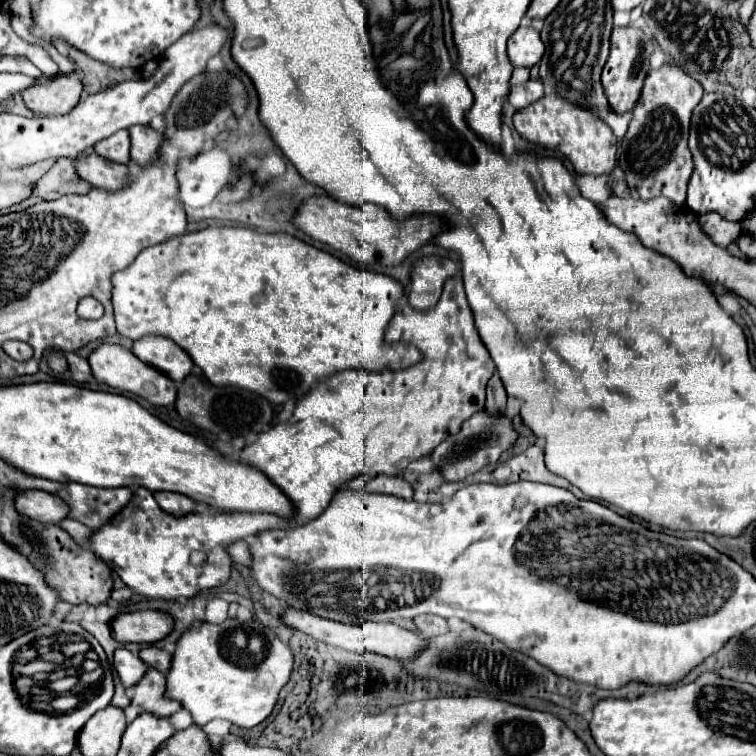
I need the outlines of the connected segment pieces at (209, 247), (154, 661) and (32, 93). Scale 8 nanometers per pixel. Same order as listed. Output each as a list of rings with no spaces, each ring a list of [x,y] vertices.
[[[209,226],[209,228],[197,230],[197,232],[179,234],[175,238],[169,238],[167,242],[159,242],[155,246],[143,248],[139,252],[139,256],[125,270],[119,270],[111,276],[111,284],[113,284],[115,322],[117,322],[119,334],[123,334],[131,340],[139,340],[149,334],[171,338],[185,352],[191,354],[193,362],[205,372],[205,376],[211,384],[239,386],[239,388],[261,394],[263,398],[267,398],[273,404],[283,404],[287,400],[299,400],[299,398],[303,398],[303,394],[307,394],[315,386],[315,382],[319,382],[321,378],[331,376],[335,372],[341,372],[341,370],[349,370],[349,368],[365,368],[365,370],[407,368],[407,366],[423,360],[423,354],[415,346],[405,344],[405,342],[395,342],[395,344],[387,342],[385,344],[385,338],[383,338],[385,328],[387,328],[389,320],[393,318],[399,300],[405,296],[405,288],[403,288],[403,284],[399,284],[399,280],[395,280],[387,274],[379,274],[379,272],[371,272],[365,268],[345,264],[339,258],[331,256],[329,252],[323,252],[323,250],[309,246],[293,236],[287,236],[287,234],[265,234],[265,232],[257,232],[257,230],[241,228],[241,226],[213,226],[213,228]]]
[[[155,646],[143,648],[143,650],[139,652],[139,658],[141,658],[147,666],[151,666],[151,668],[163,672],[163,674],[165,674],[165,672],[169,670],[169,666],[171,666],[171,654],[167,654],[167,652],[161,650],[161,648],[155,648]]]
[[[75,68],[69,74],[39,76],[35,86],[23,90],[23,100],[29,110],[41,116],[67,114],[81,98],[83,72]]]

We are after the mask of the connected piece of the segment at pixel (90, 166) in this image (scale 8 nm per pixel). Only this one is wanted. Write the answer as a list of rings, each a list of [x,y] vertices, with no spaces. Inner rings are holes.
[[[89,152],[87,158],[79,160],[77,172],[91,186],[103,188],[107,192],[121,190],[121,188],[125,188],[129,184],[129,168],[125,164],[109,162],[109,160],[101,158],[95,152]]]

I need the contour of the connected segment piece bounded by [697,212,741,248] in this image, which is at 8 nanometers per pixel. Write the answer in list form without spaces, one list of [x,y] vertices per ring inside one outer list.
[[[707,212],[707,214],[699,216],[697,220],[699,220],[701,230],[703,230],[715,244],[719,244],[719,246],[723,246],[723,248],[725,248],[727,244],[735,242],[735,240],[739,238],[739,234],[741,234],[741,228],[739,228],[737,222],[729,222],[729,220],[725,220],[723,216],[719,216],[719,214],[715,214],[715,212]]]

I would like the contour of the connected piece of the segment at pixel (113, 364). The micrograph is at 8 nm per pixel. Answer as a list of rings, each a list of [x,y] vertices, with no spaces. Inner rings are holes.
[[[101,344],[97,346],[91,354],[89,354],[89,366],[91,366],[91,372],[93,376],[111,386],[111,388],[117,388],[117,390],[123,390],[123,392],[133,392],[145,400],[149,400],[151,404],[155,406],[169,406],[175,402],[177,398],[177,388],[175,388],[175,382],[163,374],[161,370],[149,366],[149,364],[143,364],[129,348],[121,346],[121,344]]]

